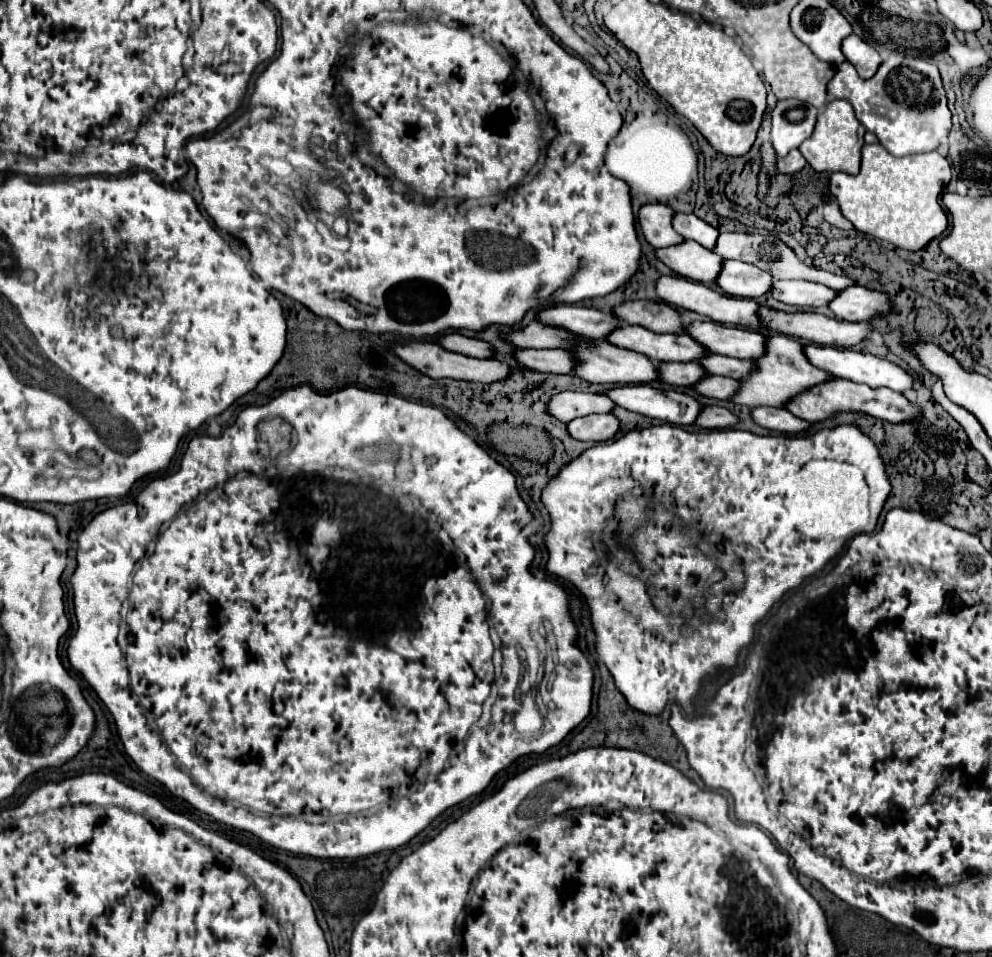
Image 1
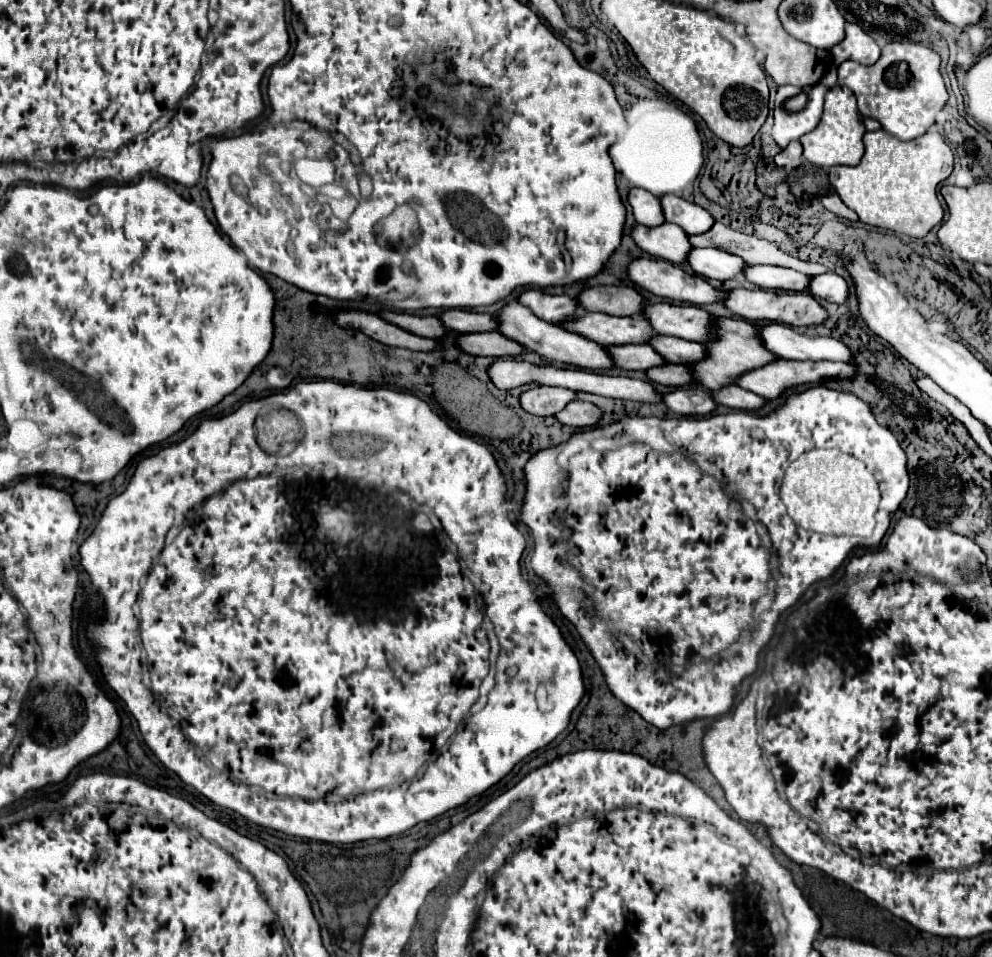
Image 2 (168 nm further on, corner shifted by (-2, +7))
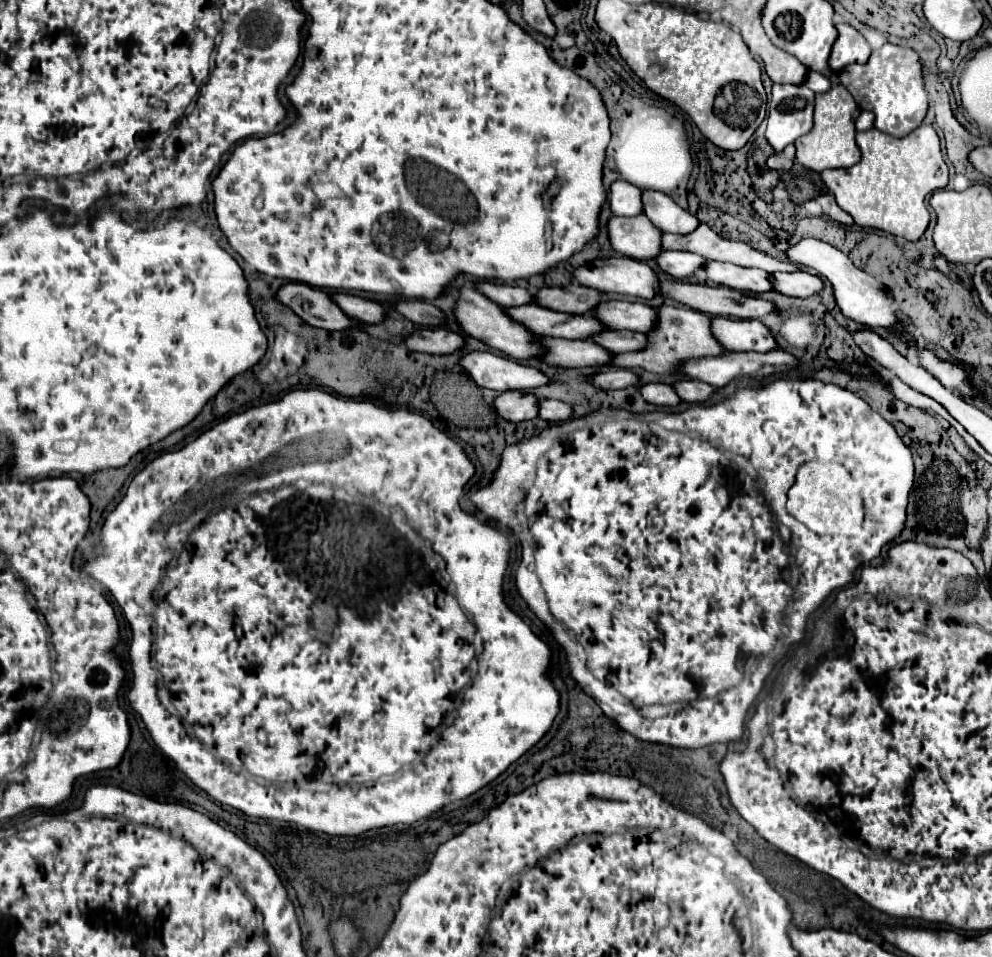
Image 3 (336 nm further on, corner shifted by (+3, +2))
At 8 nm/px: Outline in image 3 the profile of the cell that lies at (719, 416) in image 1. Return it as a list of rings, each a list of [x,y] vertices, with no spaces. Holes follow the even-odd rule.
[[[645,383],[645,385],[639,385],[639,393],[643,395],[645,401],[655,403],[655,405],[663,405],[663,407],[673,407],[673,405],[677,405],[681,401],[677,397],[677,393],[673,391],[673,387],[663,385],[663,383]]]

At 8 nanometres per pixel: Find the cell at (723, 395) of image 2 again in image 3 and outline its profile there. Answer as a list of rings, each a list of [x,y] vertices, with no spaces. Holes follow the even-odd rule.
[[[681,379],[677,383],[671,385],[675,389],[675,393],[689,403],[703,403],[713,395],[713,387],[703,383],[703,381],[695,381],[695,379]]]

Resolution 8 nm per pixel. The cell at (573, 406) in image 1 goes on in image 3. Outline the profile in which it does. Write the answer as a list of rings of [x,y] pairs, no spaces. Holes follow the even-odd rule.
[[[505,391],[499,397],[495,397],[493,407],[501,419],[519,423],[519,421],[529,421],[537,417],[537,403],[539,403],[539,397],[533,393]]]

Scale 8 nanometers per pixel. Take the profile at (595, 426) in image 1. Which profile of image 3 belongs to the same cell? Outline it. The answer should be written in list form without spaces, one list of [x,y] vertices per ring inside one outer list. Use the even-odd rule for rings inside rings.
[[[541,399],[539,403],[539,417],[545,421],[567,421],[571,417],[571,407],[563,401],[555,399]]]

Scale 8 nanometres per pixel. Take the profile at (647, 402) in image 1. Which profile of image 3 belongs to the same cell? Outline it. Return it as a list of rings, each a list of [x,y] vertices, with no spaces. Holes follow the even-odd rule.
[[[471,351],[471,353],[467,353],[467,355],[463,355],[463,357],[459,359],[459,365],[469,373],[469,377],[471,377],[479,387],[493,389],[493,387],[497,387],[497,385],[505,385],[505,389],[493,389],[493,391],[529,389],[529,387],[541,387],[541,385],[549,383],[549,379],[547,379],[541,371],[537,371],[535,367],[517,363],[515,359],[509,359],[509,357],[493,355],[493,353],[489,353],[489,351]]]

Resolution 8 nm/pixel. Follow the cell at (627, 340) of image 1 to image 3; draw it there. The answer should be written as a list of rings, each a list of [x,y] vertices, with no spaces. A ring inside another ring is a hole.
[[[533,303],[521,307],[507,307],[505,313],[535,335],[549,335],[561,339],[589,339],[593,333],[605,329],[597,319],[593,319],[593,315],[569,315]]]

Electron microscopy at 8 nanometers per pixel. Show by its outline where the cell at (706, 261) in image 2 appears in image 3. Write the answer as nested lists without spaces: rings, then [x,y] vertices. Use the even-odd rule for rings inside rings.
[[[661,251],[655,261],[663,273],[669,273],[675,279],[685,279],[705,265],[705,259],[701,259],[701,255],[685,251]]]

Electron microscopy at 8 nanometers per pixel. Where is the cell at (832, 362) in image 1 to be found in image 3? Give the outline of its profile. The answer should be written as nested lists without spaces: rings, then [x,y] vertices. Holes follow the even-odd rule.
[[[713,317],[711,333],[729,351],[771,351],[771,349],[779,349],[771,331],[757,319]]]

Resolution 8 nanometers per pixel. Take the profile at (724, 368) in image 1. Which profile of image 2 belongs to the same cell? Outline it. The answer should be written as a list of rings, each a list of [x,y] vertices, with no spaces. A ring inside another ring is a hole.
[[[658,336],[650,346],[654,346],[658,354],[664,354],[670,364],[696,364],[708,356],[708,348],[704,344],[686,342],[674,336]]]

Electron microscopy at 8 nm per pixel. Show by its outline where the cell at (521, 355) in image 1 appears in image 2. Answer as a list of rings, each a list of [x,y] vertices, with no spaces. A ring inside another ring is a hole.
[[[482,332],[482,334],[464,334],[458,338],[460,350],[474,354],[474,356],[494,356],[494,358],[514,358],[524,354],[522,346],[512,340],[502,336],[500,332]]]

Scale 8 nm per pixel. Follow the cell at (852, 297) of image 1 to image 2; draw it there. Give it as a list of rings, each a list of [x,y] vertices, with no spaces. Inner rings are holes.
[[[836,272],[820,274],[820,276],[814,276],[814,282],[810,282],[810,294],[818,296],[818,298],[824,298],[828,302],[846,304],[846,300],[848,300],[848,284]]]

